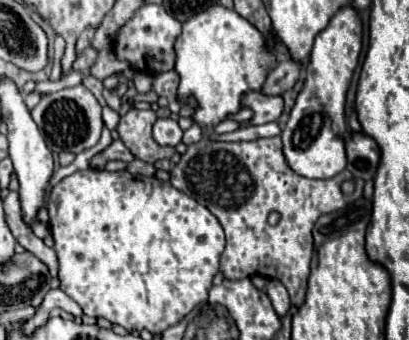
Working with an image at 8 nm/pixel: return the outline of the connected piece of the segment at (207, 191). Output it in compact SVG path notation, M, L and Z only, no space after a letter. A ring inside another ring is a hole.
M269 137L269 139L257 139L247 143L219 143L219 141L207 141L201 139L199 143L193 143L187 147L187 151L181 155L179 163L171 169L171 185L183 191L185 195L193 197L201 205L205 205L221 223L225 229L227 245L221 253L221 271L227 279L243 279L243 277L275 277L279 279L289 295L293 305L301 305L307 291L307 277L309 277L309 263L313 255L313 237L311 229L315 221L325 215L343 209L351 201L357 201L363 195L363 179L355 179L347 169L339 175L319 181L319 179L305 179L299 177L289 169L285 163L283 151L281 151L281 137ZM343 181L353 181L355 191L351 195L345 195L341 191ZM277 211L279 223L275 227L269 225L269 213Z

